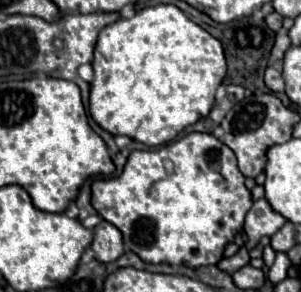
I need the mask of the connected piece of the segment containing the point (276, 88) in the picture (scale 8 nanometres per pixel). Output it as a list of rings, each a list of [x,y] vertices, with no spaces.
[[[268,68],[264,80],[266,80],[266,86],[268,86],[272,92],[282,92],[282,90],[284,90],[284,78],[282,78],[282,74],[280,74],[278,70]]]

